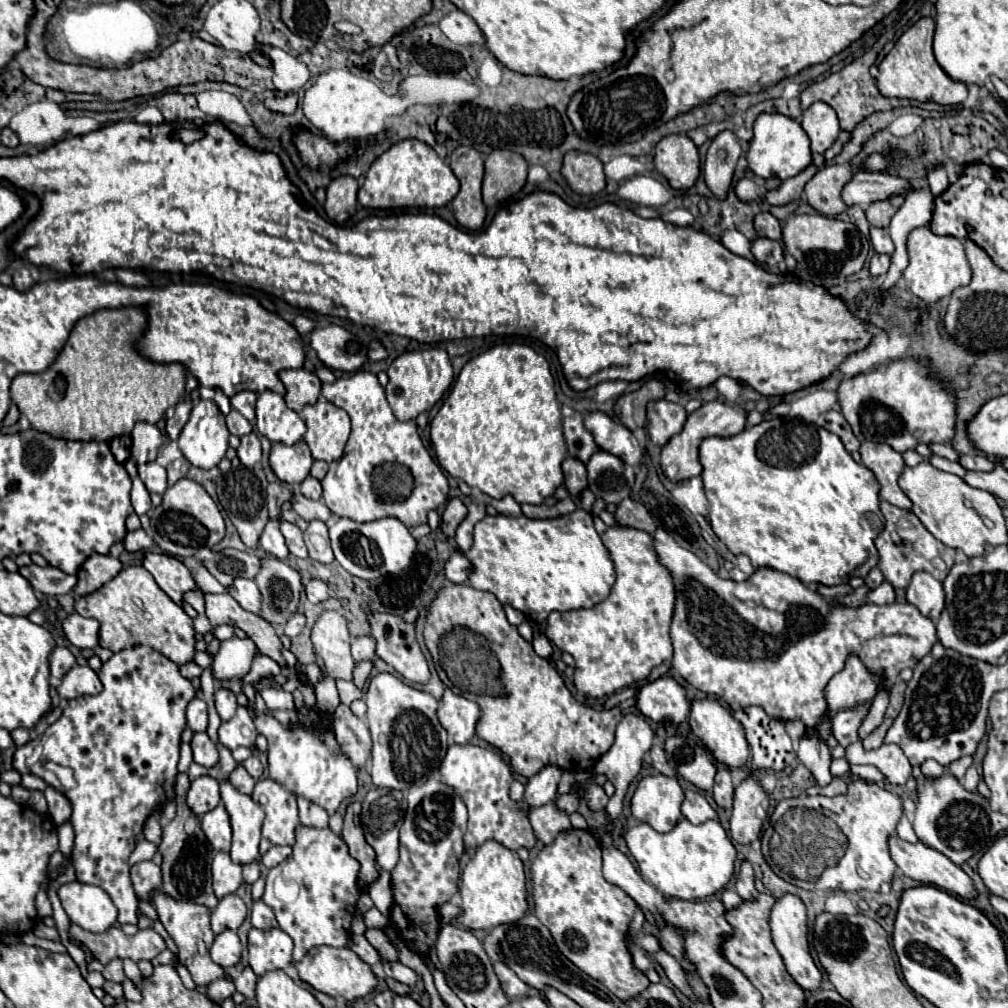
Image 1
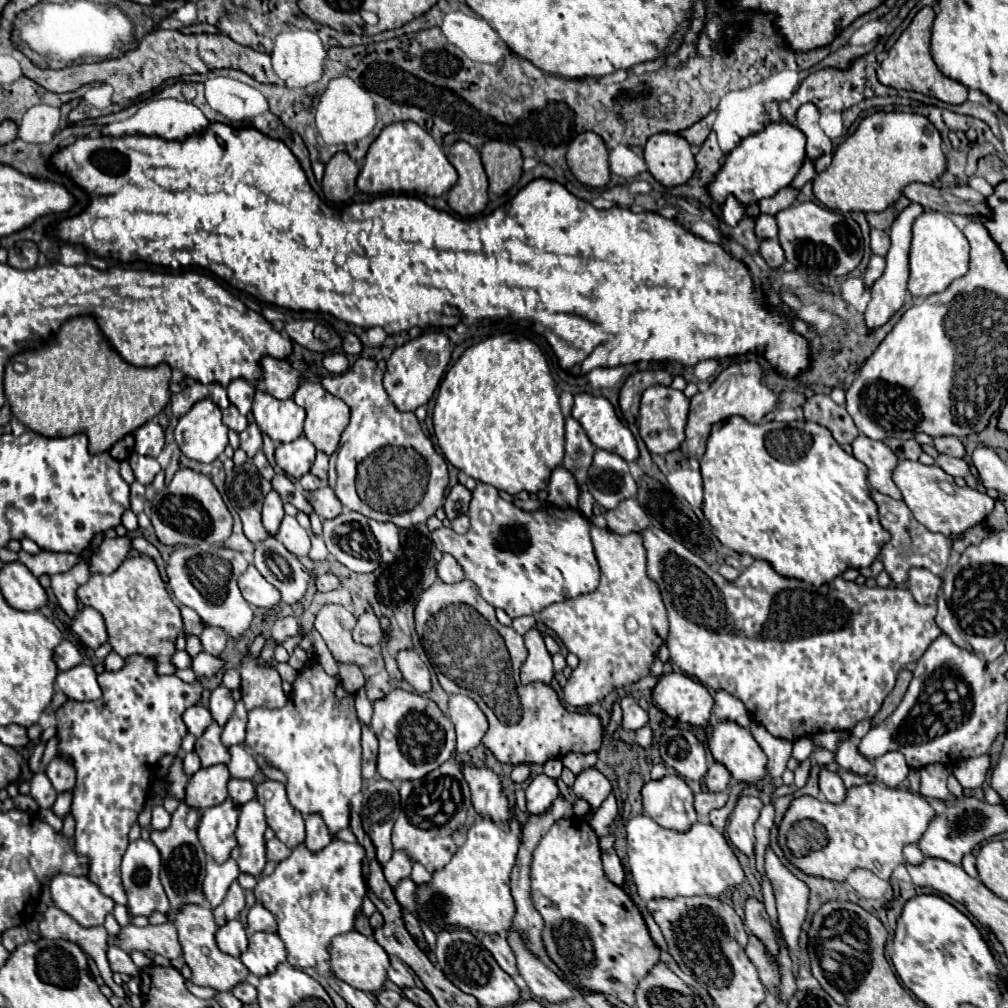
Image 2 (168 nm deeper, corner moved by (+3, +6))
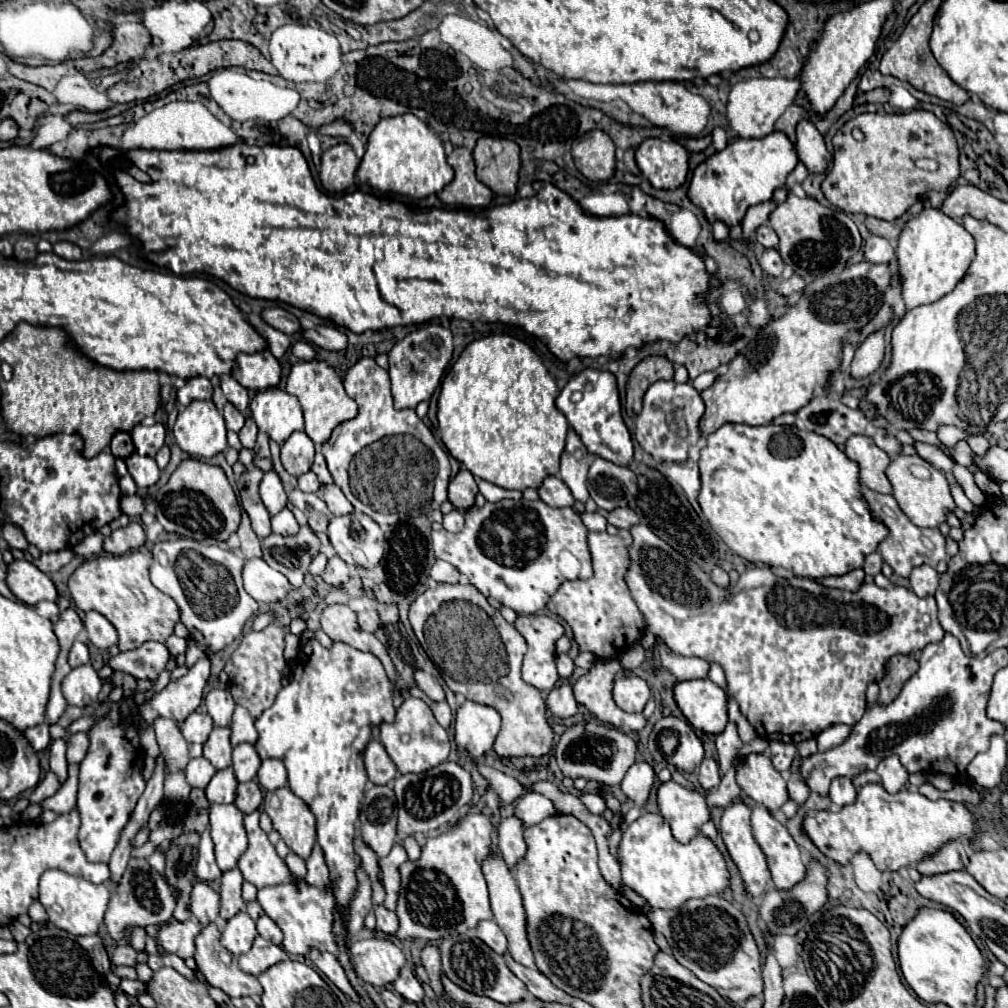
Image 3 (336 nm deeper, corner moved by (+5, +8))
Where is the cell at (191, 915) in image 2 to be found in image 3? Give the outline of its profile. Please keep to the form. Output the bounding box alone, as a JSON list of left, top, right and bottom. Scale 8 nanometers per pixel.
[194,924,262,1000]

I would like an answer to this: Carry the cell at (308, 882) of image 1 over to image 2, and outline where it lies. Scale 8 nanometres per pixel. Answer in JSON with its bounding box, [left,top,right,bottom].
[254,838,366,968]

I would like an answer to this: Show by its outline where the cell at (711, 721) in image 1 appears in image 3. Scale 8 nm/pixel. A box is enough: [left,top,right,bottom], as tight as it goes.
[736,754,788,812]

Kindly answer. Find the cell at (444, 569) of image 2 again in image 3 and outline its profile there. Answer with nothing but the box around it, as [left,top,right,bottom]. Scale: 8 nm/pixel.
[430,560,460,584]

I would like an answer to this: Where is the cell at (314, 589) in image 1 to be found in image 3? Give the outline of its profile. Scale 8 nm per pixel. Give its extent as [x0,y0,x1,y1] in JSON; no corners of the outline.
[322,556,350,586]

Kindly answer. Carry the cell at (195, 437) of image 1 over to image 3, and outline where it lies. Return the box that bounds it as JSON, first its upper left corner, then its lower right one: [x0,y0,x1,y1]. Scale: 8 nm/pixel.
[174,400,228,458]

